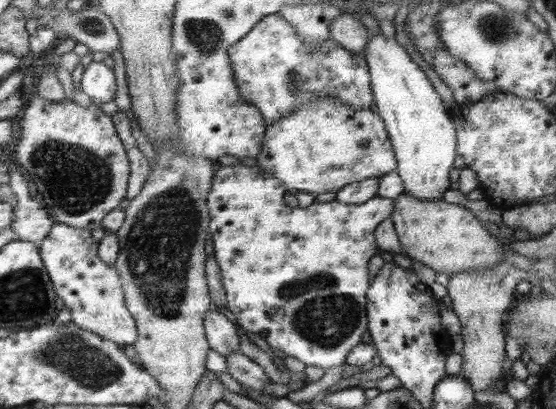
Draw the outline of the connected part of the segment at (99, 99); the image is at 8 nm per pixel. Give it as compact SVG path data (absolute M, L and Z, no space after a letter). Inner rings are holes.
M92 60L83 72L80 86L92 104L108 103L114 100L116 93L114 70L104 62Z

